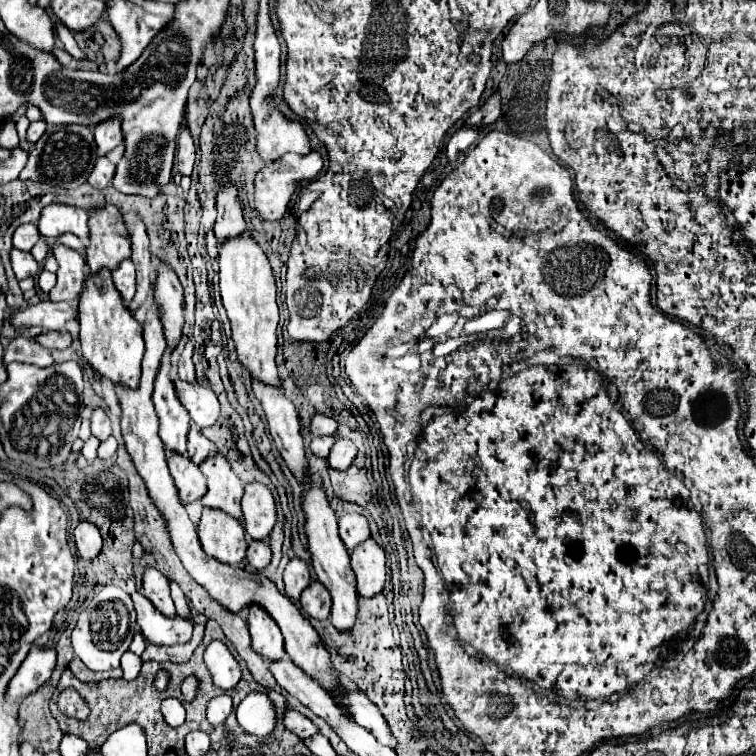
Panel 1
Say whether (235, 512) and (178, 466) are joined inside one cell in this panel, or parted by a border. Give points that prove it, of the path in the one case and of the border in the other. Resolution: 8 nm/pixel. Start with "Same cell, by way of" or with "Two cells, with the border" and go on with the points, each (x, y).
Two cells, with the border (200, 467), (201, 471), (203, 472), (203, 475), (205, 475), (206, 477), (208, 487), (207, 494), (203, 497), (203, 500), (201, 501)

